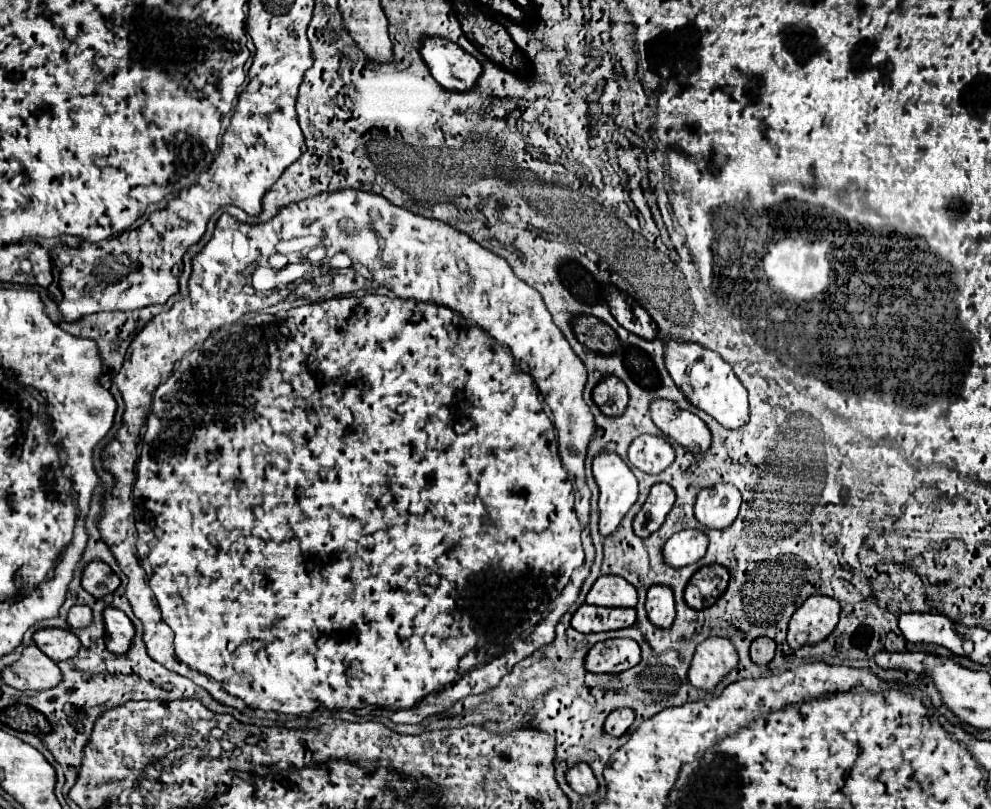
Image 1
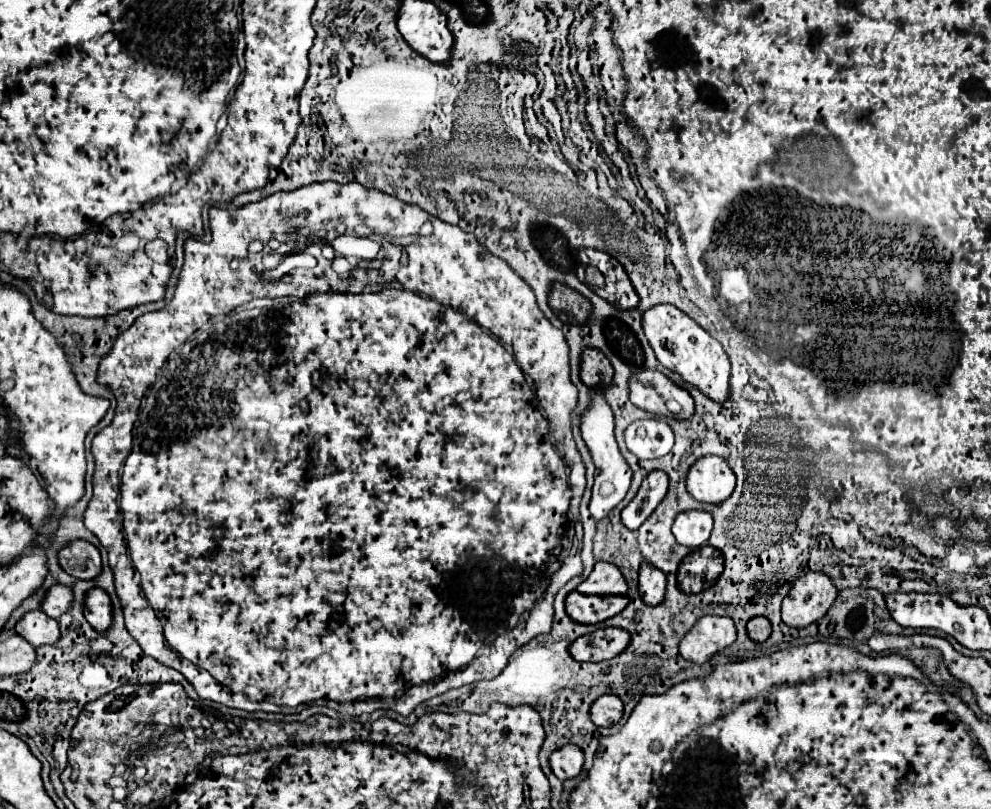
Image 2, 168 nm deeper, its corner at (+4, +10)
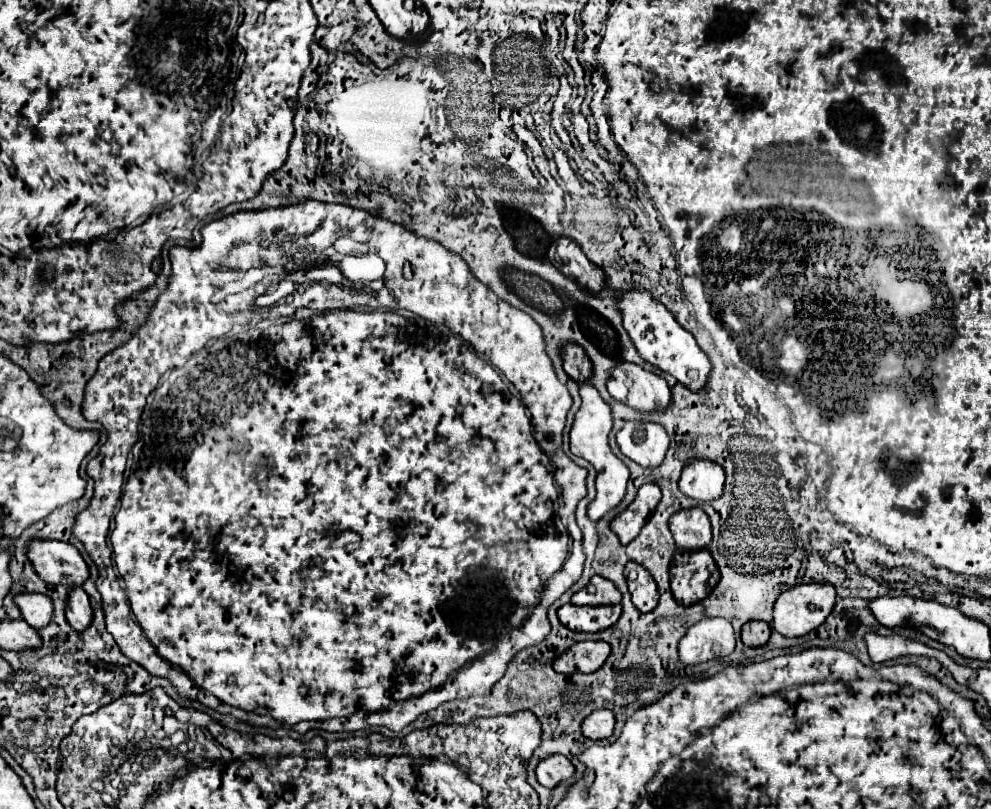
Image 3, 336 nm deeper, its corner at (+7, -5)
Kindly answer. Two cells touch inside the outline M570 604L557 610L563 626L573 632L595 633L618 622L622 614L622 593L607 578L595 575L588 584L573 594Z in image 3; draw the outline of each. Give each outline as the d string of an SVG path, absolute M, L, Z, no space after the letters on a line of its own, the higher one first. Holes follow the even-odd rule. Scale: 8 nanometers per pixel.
M595 575L590 578L588 584L573 594L571 604L577 606L601 606L620 604L622 593L607 578L600 575Z
M564 604L557 610L563 626L573 632L595 633L606 630L618 622L622 614L620 604L601 606L577 606Z

